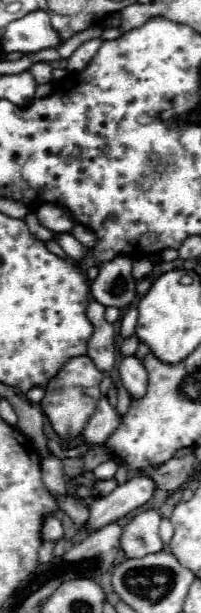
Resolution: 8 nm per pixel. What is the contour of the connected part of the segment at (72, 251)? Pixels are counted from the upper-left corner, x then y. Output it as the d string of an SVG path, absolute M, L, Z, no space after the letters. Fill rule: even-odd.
M57 234L55 236L57 244L63 248L63 252L73 258L73 260L81 260L85 256L85 248L71 236L71 234Z

